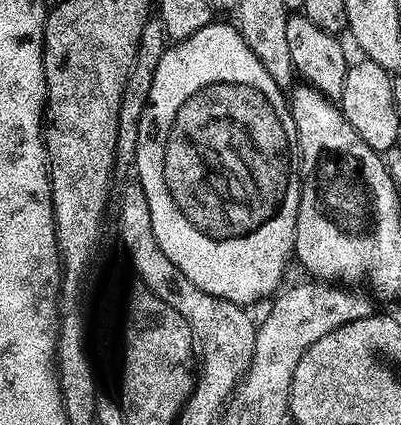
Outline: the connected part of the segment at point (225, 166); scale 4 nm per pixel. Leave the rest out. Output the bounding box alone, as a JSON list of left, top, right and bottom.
[135,21,301,308]

